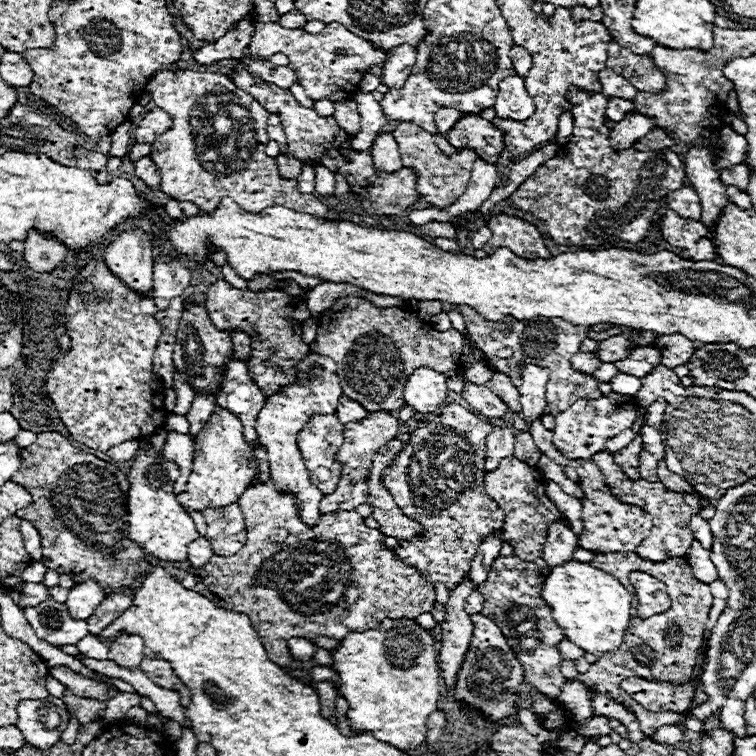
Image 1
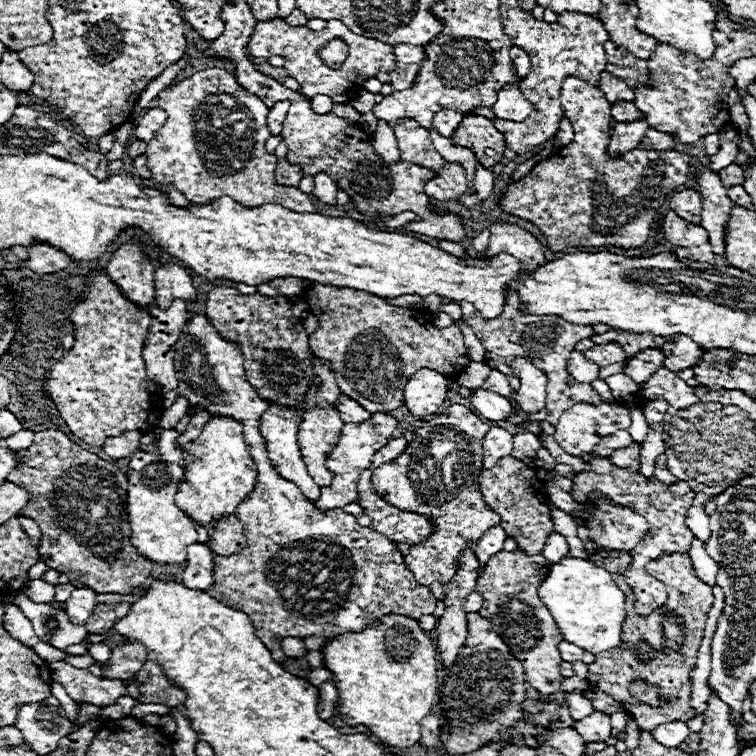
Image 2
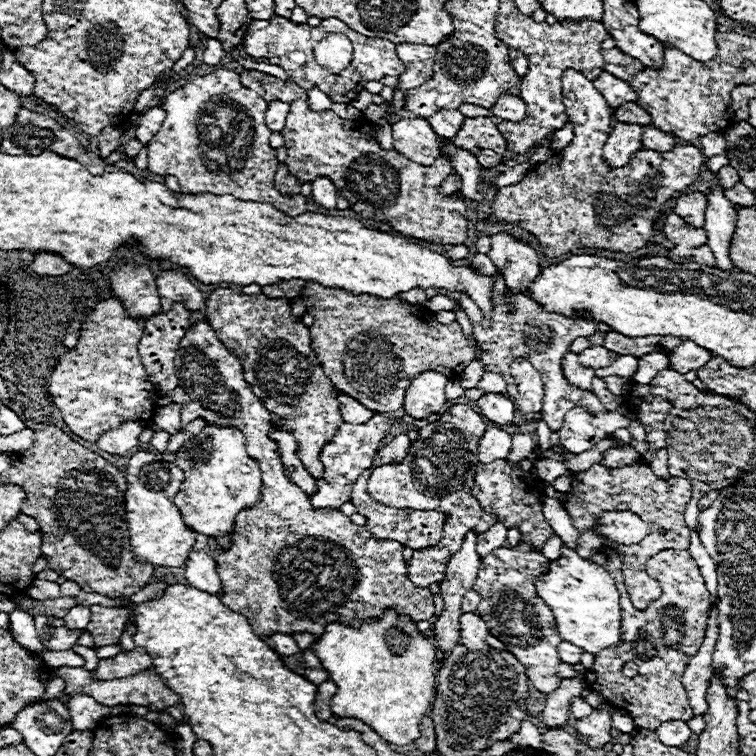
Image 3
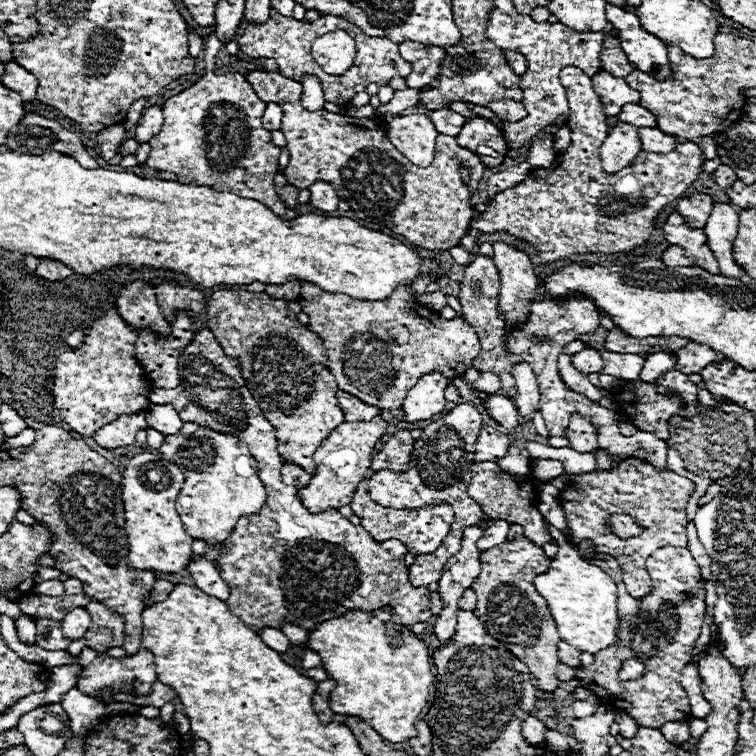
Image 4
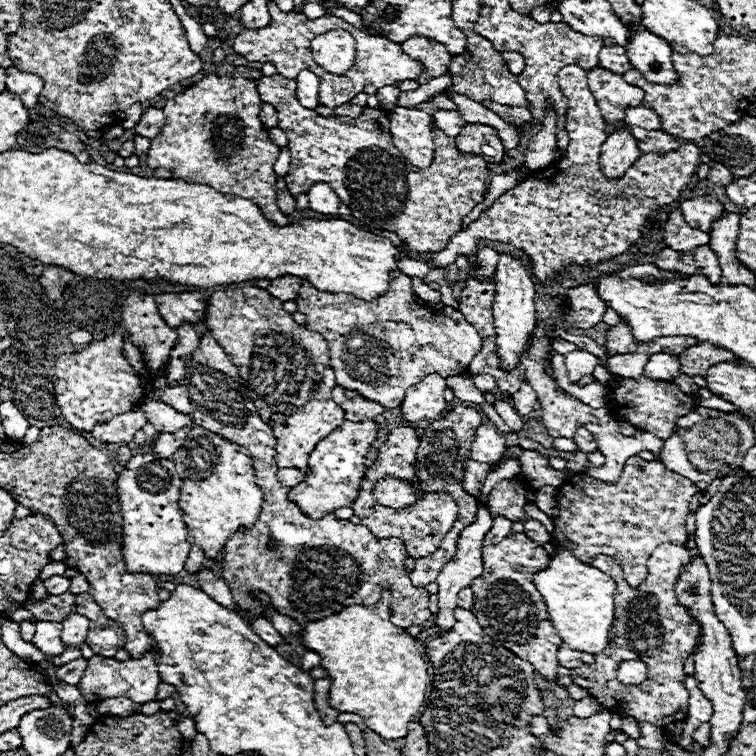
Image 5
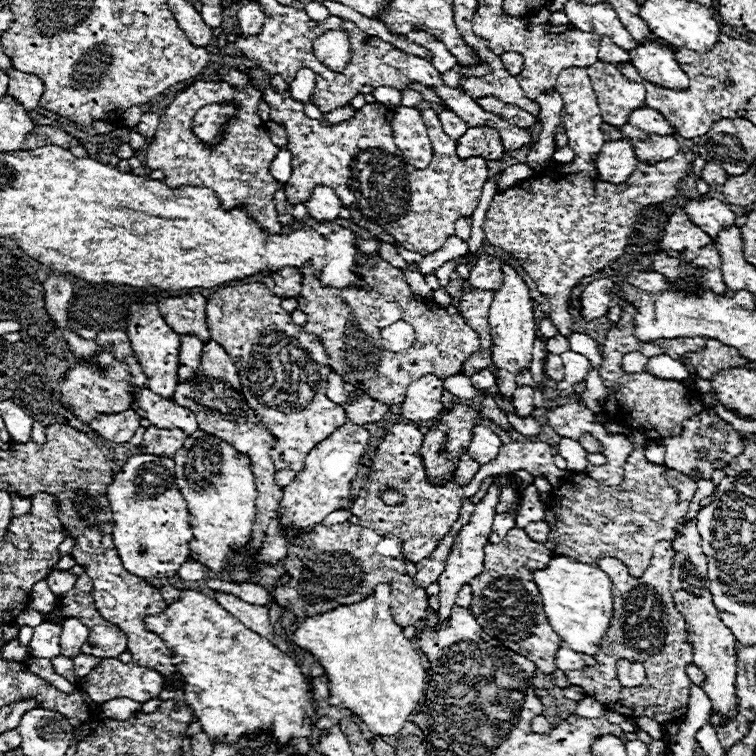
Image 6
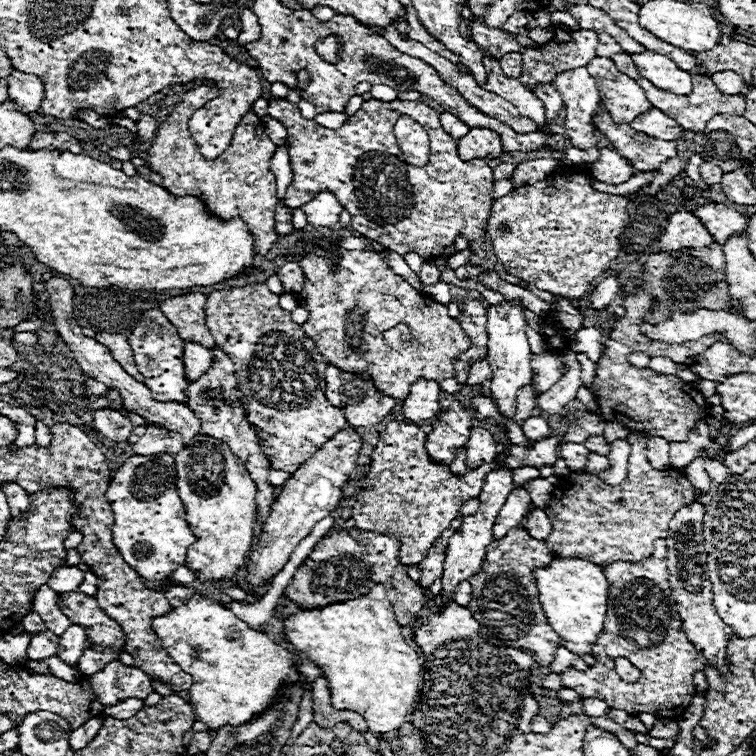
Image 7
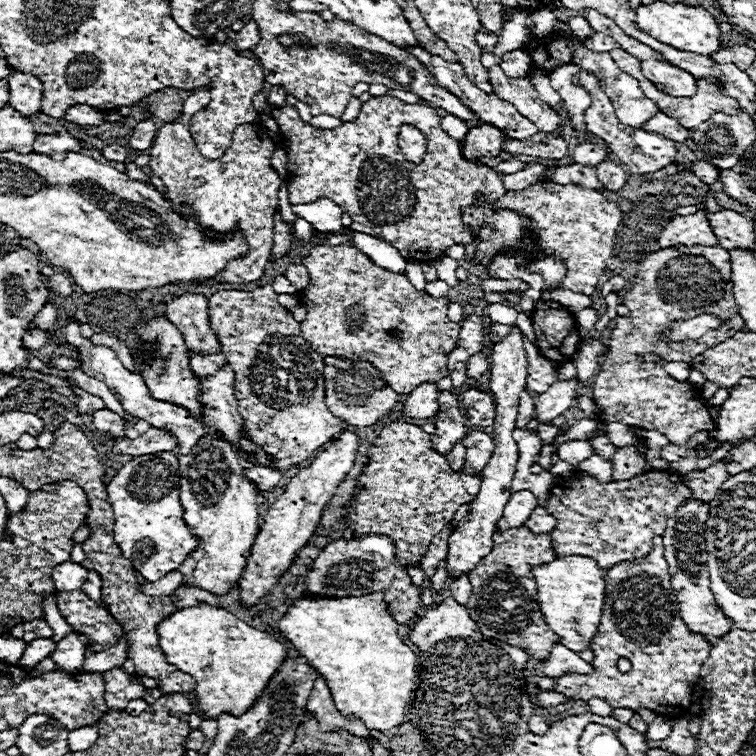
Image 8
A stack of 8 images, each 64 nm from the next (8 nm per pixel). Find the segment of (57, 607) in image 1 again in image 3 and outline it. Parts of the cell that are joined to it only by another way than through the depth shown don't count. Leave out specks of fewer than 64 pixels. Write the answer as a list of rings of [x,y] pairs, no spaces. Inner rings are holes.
[[[34,614],[34,624],[36,632],[40,636],[40,642],[48,650],[70,650],[76,640],[82,636],[78,630],[68,630],[66,622],[56,616],[46,616],[46,614]]]

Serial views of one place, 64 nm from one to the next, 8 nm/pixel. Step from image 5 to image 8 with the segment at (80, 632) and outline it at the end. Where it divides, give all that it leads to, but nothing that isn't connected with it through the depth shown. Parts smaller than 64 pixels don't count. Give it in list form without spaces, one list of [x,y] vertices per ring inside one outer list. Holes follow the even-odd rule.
[[[72,630],[70,634],[66,634],[58,644],[56,644],[56,652],[52,652],[52,660],[66,672],[82,672],[82,664],[84,664],[84,652],[86,646],[82,642],[82,634]]]

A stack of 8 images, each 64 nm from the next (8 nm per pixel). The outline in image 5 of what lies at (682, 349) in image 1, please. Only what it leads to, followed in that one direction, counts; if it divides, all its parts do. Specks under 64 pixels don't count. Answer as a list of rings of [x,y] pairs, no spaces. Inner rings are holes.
[[[694,344],[686,352],[678,354],[680,370],[688,376],[704,376],[704,370],[718,362],[740,362],[728,350],[716,348],[712,344]]]

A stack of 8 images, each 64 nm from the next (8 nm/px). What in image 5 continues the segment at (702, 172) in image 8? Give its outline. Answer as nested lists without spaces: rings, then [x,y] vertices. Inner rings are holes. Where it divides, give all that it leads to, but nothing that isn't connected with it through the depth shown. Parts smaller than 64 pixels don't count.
[[[716,164],[716,166],[710,170],[710,174],[708,174],[708,180],[710,180],[710,182],[714,182],[714,184],[718,184],[718,186],[724,186],[724,188],[726,188],[726,184],[730,184],[734,178],[736,178],[736,176],[734,176],[726,166],[722,166],[722,164]]]

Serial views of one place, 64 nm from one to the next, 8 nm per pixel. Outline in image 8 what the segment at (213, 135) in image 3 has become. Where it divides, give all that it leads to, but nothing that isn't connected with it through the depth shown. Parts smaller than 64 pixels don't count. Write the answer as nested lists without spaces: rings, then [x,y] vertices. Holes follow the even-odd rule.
[[[204,88],[194,90],[184,100],[182,114],[174,122],[164,124],[156,132],[156,138],[152,142],[152,148],[148,150],[148,156],[150,156],[150,164],[148,166],[164,182],[166,194],[174,202],[174,206],[178,206],[182,202],[190,202],[192,208],[194,208],[194,214],[198,218],[198,222],[204,228],[212,228],[216,232],[228,232],[228,230],[240,228],[242,234],[246,236],[248,244],[250,244],[250,252],[248,252],[248,256],[244,260],[230,262],[226,266],[226,270],[218,278],[208,280],[204,284],[226,284],[226,282],[232,282],[232,284],[248,284],[248,282],[256,282],[264,274],[266,262],[268,262],[270,252],[272,252],[272,234],[274,234],[272,230],[274,230],[274,214],[276,214],[276,208],[278,208],[278,188],[280,188],[280,176],[270,166],[270,158],[272,158],[276,146],[270,140],[270,136],[266,134],[266,128],[262,128],[260,124],[242,124],[242,126],[238,126],[236,136],[232,136],[232,144],[224,152],[224,156],[218,158],[218,160],[206,160],[200,154],[200,150],[196,148],[194,140],[192,140],[192,134],[190,134],[190,118],[198,110],[206,108],[208,100],[210,100],[210,90],[204,90]]]

